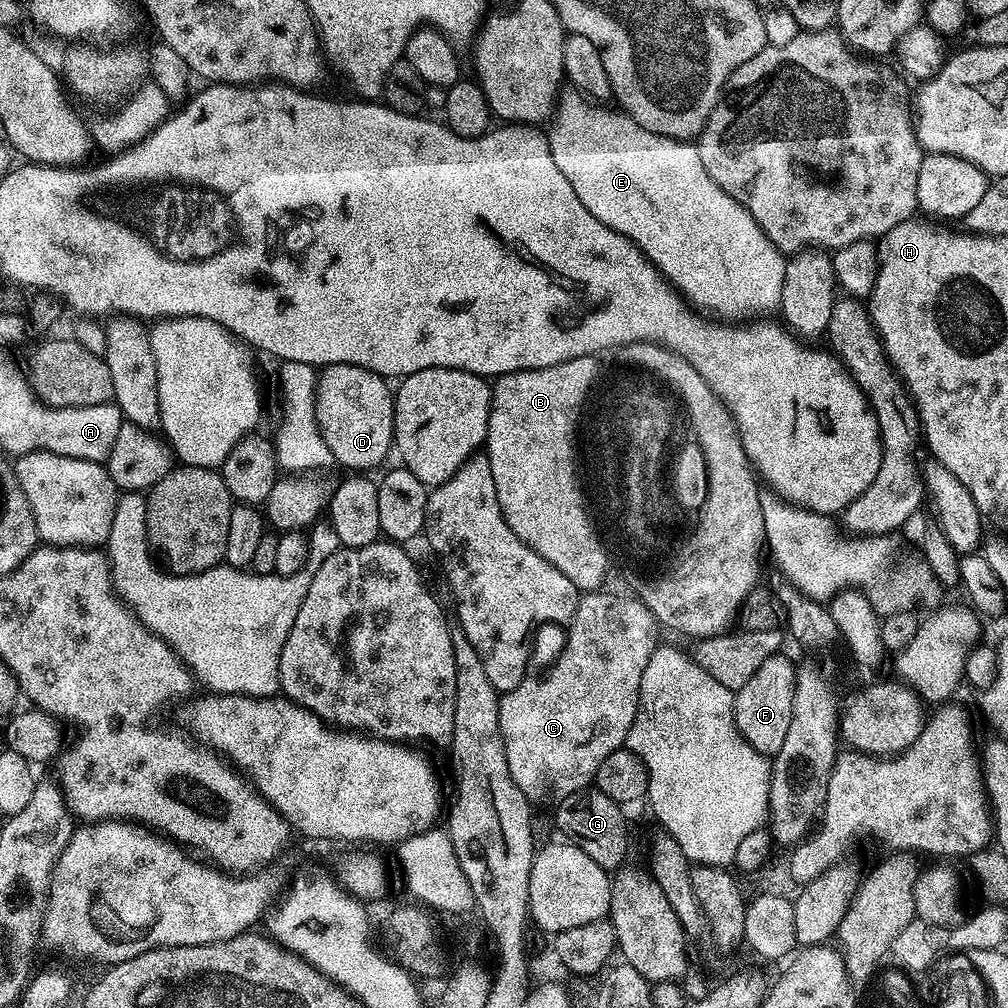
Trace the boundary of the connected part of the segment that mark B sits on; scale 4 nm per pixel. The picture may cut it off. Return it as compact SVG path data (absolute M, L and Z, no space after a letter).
M596 356L570 358L558 366L511 372L495 377L492 389L492 409L488 419L486 455L490 471L494 473L494 490L498 490L498 506L514 534L526 542L542 558L546 558L574 586L581 590L596 590L610 572L610 553L606 548L596 548L588 524L584 524L582 506L576 505L576 492L572 492L572 468L568 468L568 412L580 400L584 384L592 380L592 364Z

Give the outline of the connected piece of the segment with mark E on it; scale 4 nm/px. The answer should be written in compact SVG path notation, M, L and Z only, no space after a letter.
M565 95L559 101L558 109L550 124L552 132L550 131L548 136L548 145L556 155L558 170L562 170L562 174L566 174L566 182L570 182L570 186L574 186L574 194L578 194L582 206L586 206L586 210L590 210L590 214L594 214L594 218L598 218L598 222L610 226L610 230L618 230L618 234L622 234L636 243L644 251L646 259L663 274L664 279L684 297L693 309L699 310L701 313L709 312L709 314L704 313L709 317L721 316L724 320L746 320L744 322L751 321L753 318L767 317L764 316L767 312L775 313L780 307L782 298L785 253L779 252L770 242L770 238L766 238L766 234L760 229L758 222L754 222L751 214L738 201L732 200L730 194L726 194L722 190L722 186L718 186L718 182L714 182L714 178L710 178L710 174L706 174L706 166L702 166L699 147L686 140L671 140L665 136L654 134L650 130L638 126L638 122L634 122L629 116L624 115L623 111L610 112L606 109L608 107L599 106L583 95L571 95Z

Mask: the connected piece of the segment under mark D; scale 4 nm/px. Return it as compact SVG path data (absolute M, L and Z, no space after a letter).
M329 364L319 373L318 381L316 383L316 417L318 418L318 424L320 426L320 433L322 438L326 442L326 446L330 450L333 461L337 465L341 464L344 468L352 468L353 473L364 474L369 470L367 468L376 468L384 459L387 458L388 452L393 451L394 441L392 439L392 431L394 430L394 392L390 387L388 389L389 381L383 376L379 376L376 372L366 370L362 366L350 366L349 364Z

